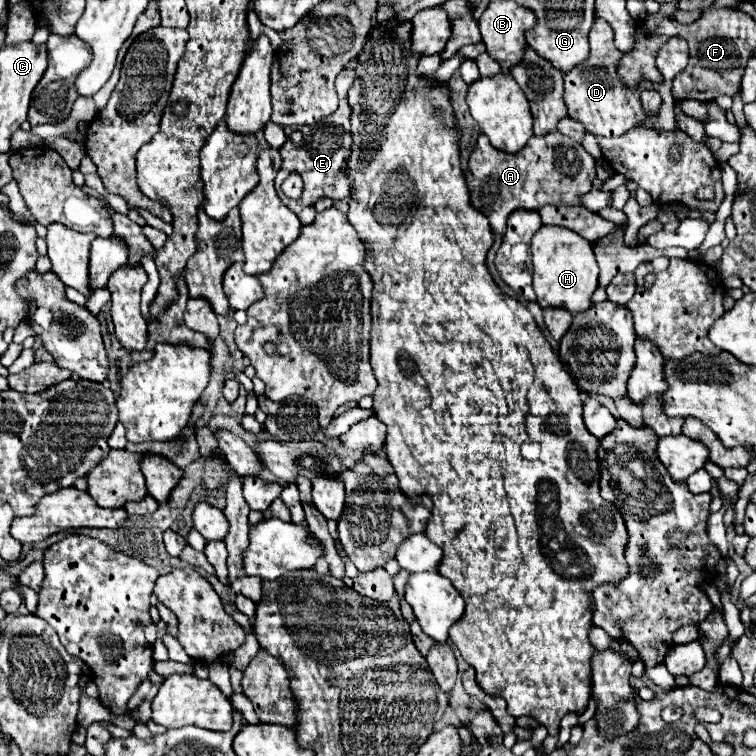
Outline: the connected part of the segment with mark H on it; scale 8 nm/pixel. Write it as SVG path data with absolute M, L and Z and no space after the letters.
M543 224L531 240L531 256L533 256L533 288L541 308L561 306L577 314L591 306L591 294L597 288L599 266L595 262L593 246L587 244L583 236L563 226L559 228Z

